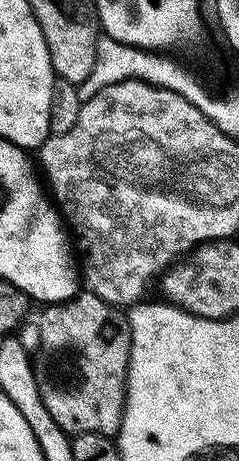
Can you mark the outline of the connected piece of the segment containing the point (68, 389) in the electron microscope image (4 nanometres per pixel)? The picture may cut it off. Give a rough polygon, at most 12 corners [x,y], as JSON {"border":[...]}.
{"border":[[93,294],[47,307],[44,406],[73,438],[117,437],[129,319]]}

